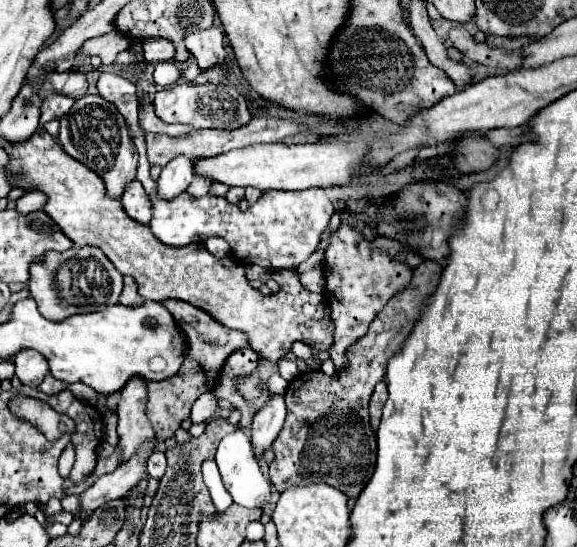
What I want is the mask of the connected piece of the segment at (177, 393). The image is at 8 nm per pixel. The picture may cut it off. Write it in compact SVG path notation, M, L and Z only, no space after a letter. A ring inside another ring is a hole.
M166 299L162 301L162 305L172 313L172 317L176 319L176 323L182 327L182 331L188 337L190 349L188 349L188 357L182 363L182 369L178 371L178 377L174 375L168 381L150 381L148 383L148 403L146 403L146 415L154 425L156 437L158 441L164 441L168 437L174 435L174 431L180 427L180 423L184 419L190 417L190 409L192 403L200 397L200 393L206 393L214 387L218 373L222 371L222 365L226 361L226 357L240 349L240 347L248 347L248 337L242 331L234 331L228 329L224 325L220 325L218 321L214 321L206 311L186 303L186 301L178 301L178 299Z

